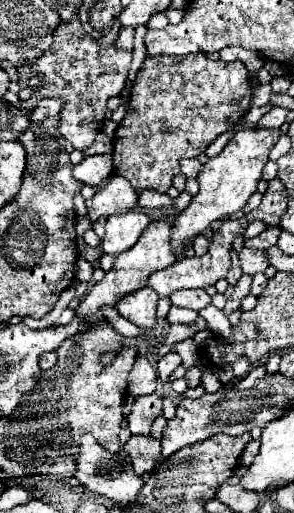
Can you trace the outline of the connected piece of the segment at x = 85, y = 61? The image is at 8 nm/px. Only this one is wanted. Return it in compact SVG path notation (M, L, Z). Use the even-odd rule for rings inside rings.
M123 27L116 41L108 47L100 47L86 31L58 31L52 45L32 67L18 71L20 75L20 99L30 103L30 95L40 97L62 97L64 109L60 111L60 133L68 139L74 149L88 149L96 135L102 131L106 101L116 97L128 77L132 47L134 47L135 29Z

